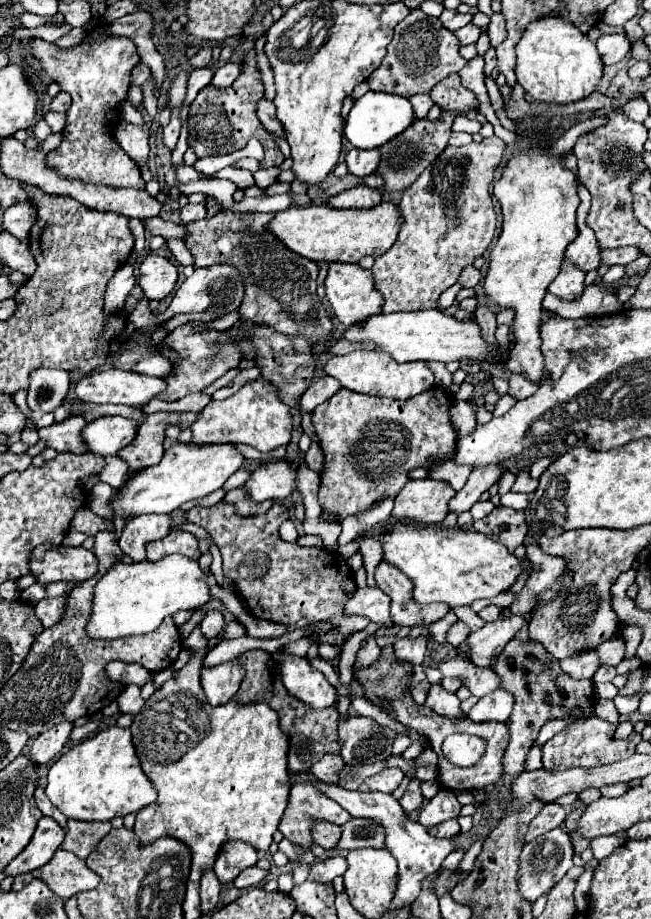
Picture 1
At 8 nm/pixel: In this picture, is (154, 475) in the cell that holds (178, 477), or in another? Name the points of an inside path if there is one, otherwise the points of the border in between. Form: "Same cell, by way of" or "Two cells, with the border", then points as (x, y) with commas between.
Same cell, by way of (167, 469)

